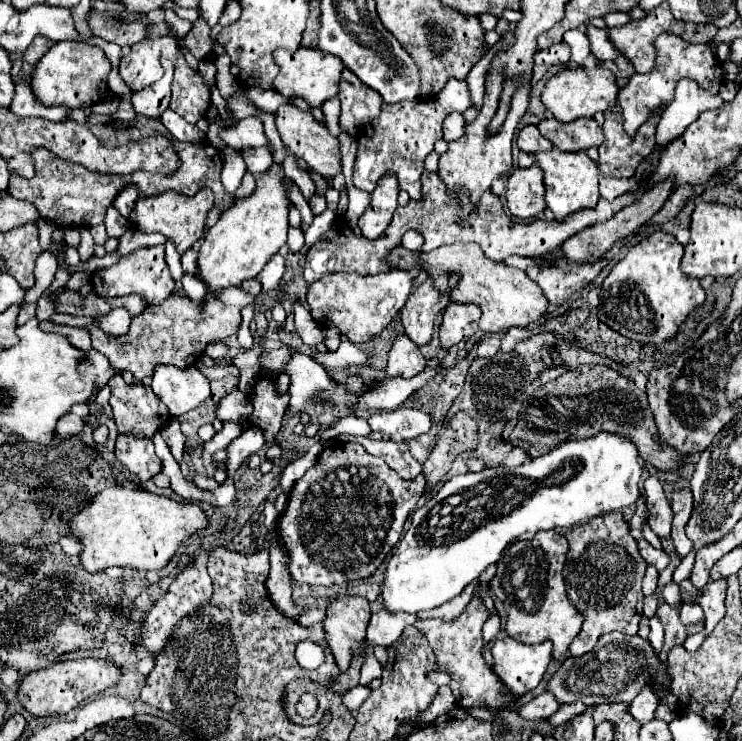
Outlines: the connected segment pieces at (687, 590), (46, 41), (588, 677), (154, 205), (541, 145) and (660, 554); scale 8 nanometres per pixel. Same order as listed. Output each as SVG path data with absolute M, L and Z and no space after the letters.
M689 579L680 583L681 596L684 602L694 602L698 591Z
M38 36L38 38L34 38L34 42L26 48L26 52L24 52L24 60L28 62L28 64L36 64L50 48L52 48L52 40L50 38L46 38L46 36Z
M610 632L606 636L602 636L598 640L598 646L594 646L594 650L590 650L588 654L584 656L578 656L578 658L566 658L562 662L562 666L552 674L552 678L548 680L546 684L546 692L552 692L556 696L556 700L560 704L574 704L574 702L584 702L586 706L596 706L596 704L602 704L602 702L626 702L630 704L640 692L642 688L654 688L658 686L658 690L662 692L662 702L666 704L672 704L674 702L674 694L670 690L670 672L668 672L668 664L660 660L660 656L654 652L650 640L642 638L642 636L626 636L622 632Z
M174 190L158 194L158 196L148 196L148 198L138 198L134 210L130 212L130 222L136 230L140 232L160 232L168 236L176 250L184 254L188 248L194 246L194 242L204 234L204 224L206 224L206 212L214 204L214 194L212 190L198 190L194 196L184 196Z
M526 126L518 134L518 148L528 154L534 154L534 152L548 152L554 148L554 144L548 138L544 138L536 126Z
M644 538L638 540L638 548L640 548L640 554L646 558L648 564L656 566L656 570L664 570L668 564L670 564L670 554L666 554L664 550L658 550L654 546L650 546Z

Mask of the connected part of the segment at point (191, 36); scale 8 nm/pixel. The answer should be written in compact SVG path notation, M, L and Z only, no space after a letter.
M202 14L192 24L192 30L184 38L178 38L178 46L188 48L198 60L208 60L214 54L214 44L216 40L210 36L210 26Z

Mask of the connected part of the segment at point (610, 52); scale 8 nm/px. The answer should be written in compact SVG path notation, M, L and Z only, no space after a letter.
M588 26L586 36L590 38L590 50L596 58L600 60L616 60L620 56L618 48L610 42L608 36L608 28L596 28L596 26Z

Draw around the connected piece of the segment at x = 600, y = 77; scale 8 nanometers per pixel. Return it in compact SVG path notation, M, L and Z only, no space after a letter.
M578 66L578 68L562 70L554 78L550 78L542 92L542 102L554 114L554 118L558 118L560 122L572 122L582 116L590 118L596 112L606 112L616 108L618 92L620 88L616 86L616 76L610 70Z

